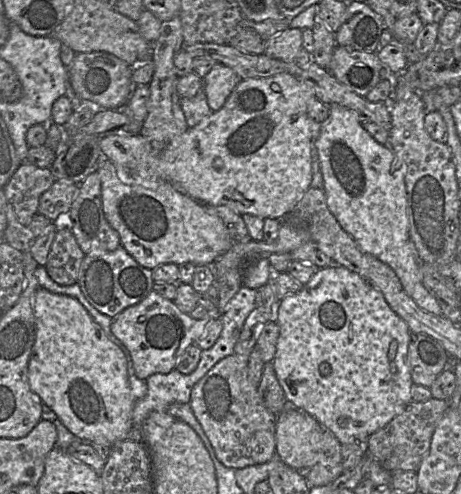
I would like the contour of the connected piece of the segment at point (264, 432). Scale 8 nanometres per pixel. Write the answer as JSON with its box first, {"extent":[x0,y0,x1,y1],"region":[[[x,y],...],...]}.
{"extent":[190,355,277,469],"region":[[[229,355],[215,364],[193,387],[190,405],[226,467],[238,469],[271,460],[276,451],[277,415],[264,405],[248,373],[247,357]]]}

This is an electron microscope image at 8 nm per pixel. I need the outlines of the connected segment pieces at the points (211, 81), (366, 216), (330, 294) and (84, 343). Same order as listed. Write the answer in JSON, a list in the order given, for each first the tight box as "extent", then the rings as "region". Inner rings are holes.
[{"extent":[203,63,241,112],"region":[[[216,63],[212,67],[203,78],[203,89],[212,112],[216,112],[224,106],[240,81],[241,78],[230,67],[222,63]]]},{"extent":[315,104,442,315],"region":[[[338,104],[327,106],[329,116],[321,125],[315,147],[330,212],[364,252],[395,271],[405,292],[421,309],[442,315],[438,301],[422,283],[420,259],[410,237],[404,163],[364,129],[355,111]]]},{"extent":[272,264,414,444],"region":[[[338,264],[316,269],[311,279],[299,291],[287,295],[278,302],[276,323],[279,326],[279,337],[272,364],[287,400],[298,409],[313,416],[322,426],[327,427],[341,444],[350,443],[356,439],[369,439],[373,433],[402,414],[407,405],[413,401],[412,385],[414,382],[409,367],[410,329],[407,323],[390,308],[382,292],[370,285],[357,273]]]},{"extent":[27,287,136,445],"region":[[[39,287],[34,296],[33,310],[35,316],[36,333],[28,362],[27,376],[30,389],[36,393],[40,397],[41,401],[57,415],[62,424],[82,441],[113,445],[118,441],[127,439],[127,434],[132,427],[132,410],[136,399],[133,396],[130,388],[127,372],[127,361],[123,351],[106,336],[102,327],[95,322],[93,317],[88,313],[84,306],[73,297],[64,294],[52,293],[44,288]]]}]

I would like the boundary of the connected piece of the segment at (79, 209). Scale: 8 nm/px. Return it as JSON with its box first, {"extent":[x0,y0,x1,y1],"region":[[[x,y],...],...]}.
{"extent":[68,171,120,252],"region":[[[96,171],[78,185],[78,193],[68,212],[73,233],[82,252],[112,252],[120,245],[119,234],[105,218],[101,180]]]}

